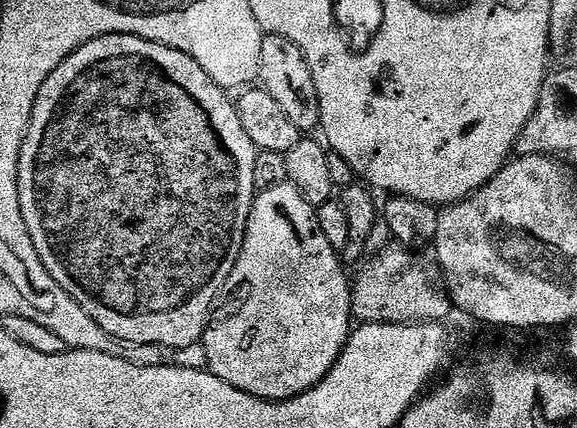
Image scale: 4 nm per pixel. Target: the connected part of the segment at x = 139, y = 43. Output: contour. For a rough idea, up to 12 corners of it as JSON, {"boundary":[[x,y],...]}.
{"boundary":[[134,34],[47,76],[35,252],[124,342],[204,339],[257,146]]}

